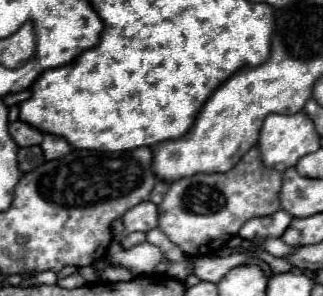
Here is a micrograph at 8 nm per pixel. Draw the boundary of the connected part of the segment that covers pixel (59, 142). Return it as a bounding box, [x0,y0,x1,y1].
[41,135,71,161]

